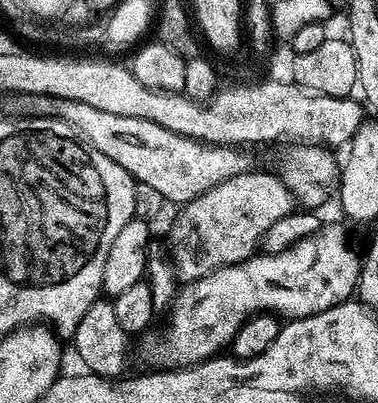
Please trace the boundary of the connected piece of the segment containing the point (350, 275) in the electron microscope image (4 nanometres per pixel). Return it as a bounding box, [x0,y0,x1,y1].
[139,223,361,370]

